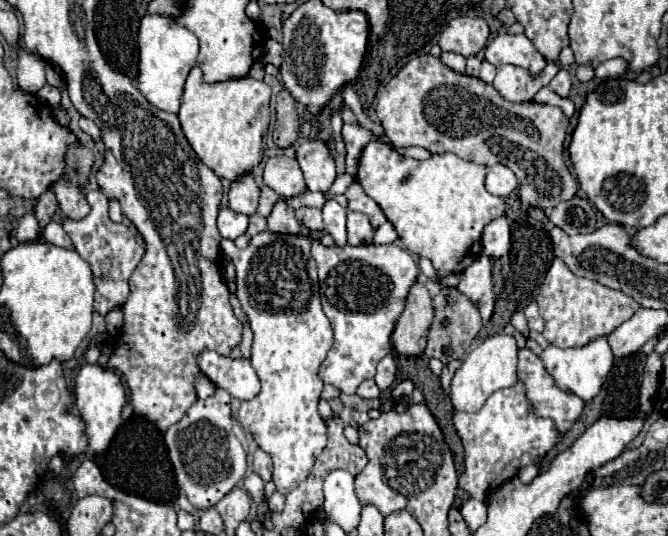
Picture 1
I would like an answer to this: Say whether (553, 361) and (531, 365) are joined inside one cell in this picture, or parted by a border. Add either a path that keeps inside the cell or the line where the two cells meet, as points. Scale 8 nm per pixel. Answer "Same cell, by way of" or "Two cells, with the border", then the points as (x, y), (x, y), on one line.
Two cells, with the border (540, 356), (544, 369), (554, 380), (556, 387), (566, 393), (571, 393), (573, 396), (580, 397), (586, 403)

